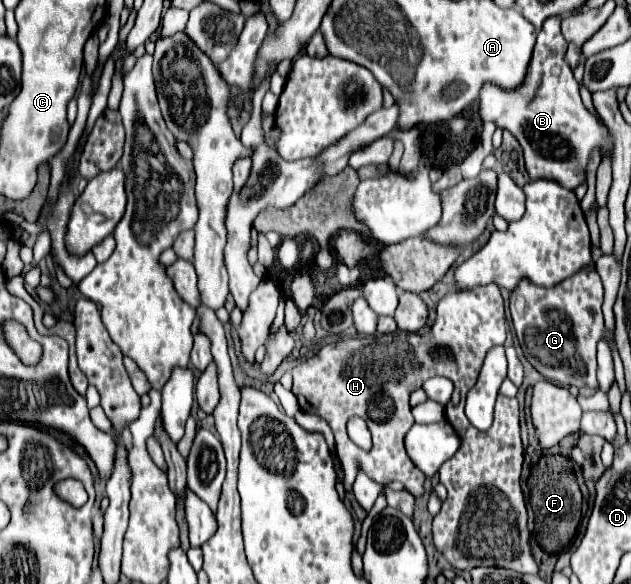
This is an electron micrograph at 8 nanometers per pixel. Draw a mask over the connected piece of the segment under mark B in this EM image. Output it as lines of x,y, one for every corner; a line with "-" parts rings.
558,16
546,20
538,32
526,86
518,92
502,92
500,88
488,84
482,88
480,96
480,116
484,122
492,120
498,128
506,128
518,138
524,150
526,170
532,180
536,176
548,176
564,188
576,190
586,182
586,168
594,148
598,148
602,156
612,158
612,138
606,124
588,112
580,100
578,82
564,58
566,46
568,44
560,32

